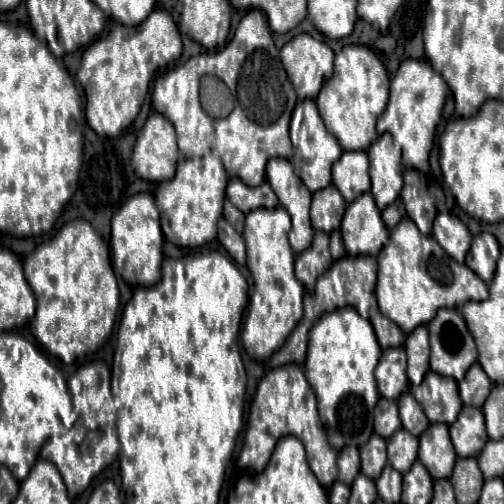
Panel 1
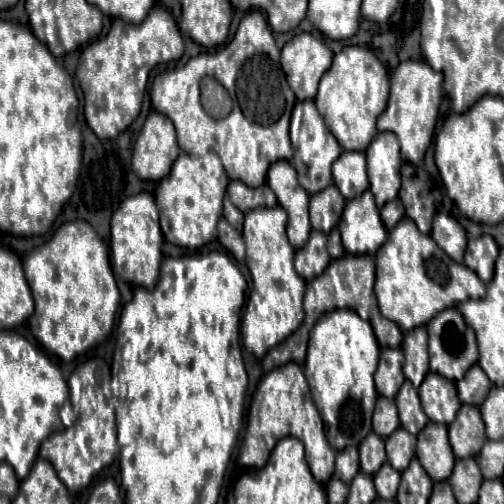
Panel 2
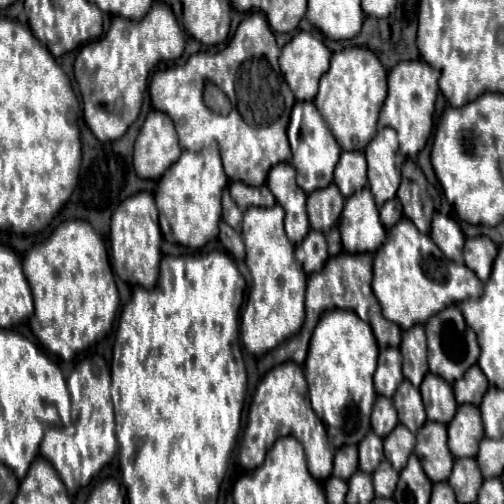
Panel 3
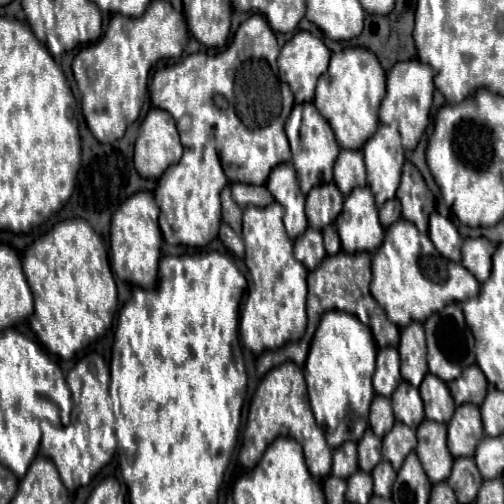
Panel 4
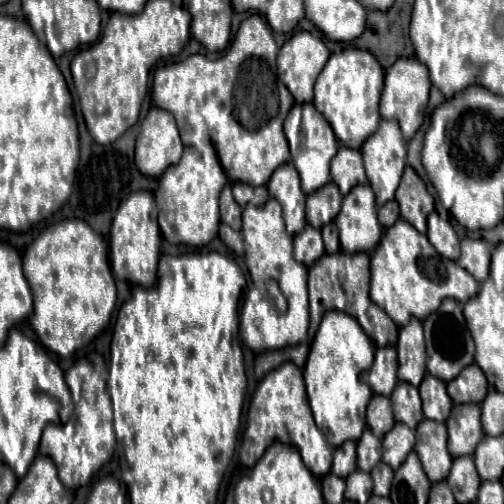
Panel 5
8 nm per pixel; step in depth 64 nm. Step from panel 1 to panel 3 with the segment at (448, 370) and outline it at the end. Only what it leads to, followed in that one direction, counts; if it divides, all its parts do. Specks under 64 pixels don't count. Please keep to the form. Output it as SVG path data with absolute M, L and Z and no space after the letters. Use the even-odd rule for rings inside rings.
M448 306L442 312L438 312L436 316L432 316L426 324L426 336L428 336L428 364L430 364L430 372L436 376L442 376L446 382L456 382L460 380L460 376L476 364L480 348L476 342L476 334L472 332L472 328L468 328L462 312L458 306Z

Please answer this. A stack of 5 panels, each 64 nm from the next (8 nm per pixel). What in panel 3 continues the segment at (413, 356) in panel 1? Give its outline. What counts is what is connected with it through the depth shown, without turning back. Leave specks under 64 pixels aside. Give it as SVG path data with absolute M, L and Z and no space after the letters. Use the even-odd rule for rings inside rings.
M416 324L408 330L402 332L402 344L400 344L400 352L402 352L402 372L404 378L410 380L412 384L420 386L424 374L428 372L428 362L426 362L426 334L424 334L424 326Z

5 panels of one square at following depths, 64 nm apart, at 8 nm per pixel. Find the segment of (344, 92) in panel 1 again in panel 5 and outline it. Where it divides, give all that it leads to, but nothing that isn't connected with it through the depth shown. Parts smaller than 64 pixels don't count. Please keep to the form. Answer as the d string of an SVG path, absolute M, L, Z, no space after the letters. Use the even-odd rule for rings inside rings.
M346 48L330 56L314 86L314 108L332 124L340 144L348 144L348 148L360 148L360 144L372 132L376 132L376 124L380 122L378 102L382 86L384 70L368 50Z

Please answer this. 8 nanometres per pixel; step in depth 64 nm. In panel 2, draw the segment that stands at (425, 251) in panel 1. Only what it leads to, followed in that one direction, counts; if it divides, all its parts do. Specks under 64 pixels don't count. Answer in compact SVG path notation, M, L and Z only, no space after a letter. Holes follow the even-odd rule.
M404 218L390 230L388 242L376 254L376 284L374 292L382 316L396 322L404 332L424 326L432 316L444 308L456 306L468 298L480 298L486 292L484 282L468 266L450 262L450 256L426 234L422 234L412 220Z

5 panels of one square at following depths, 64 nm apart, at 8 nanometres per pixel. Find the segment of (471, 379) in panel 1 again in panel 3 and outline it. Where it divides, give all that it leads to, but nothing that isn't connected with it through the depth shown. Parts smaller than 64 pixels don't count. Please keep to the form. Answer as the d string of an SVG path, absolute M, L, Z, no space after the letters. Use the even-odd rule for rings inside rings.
M478 366L468 368L468 372L453 384L455 399L458 404L470 403L480 404L484 394L488 390L488 380L484 372L480 372Z

